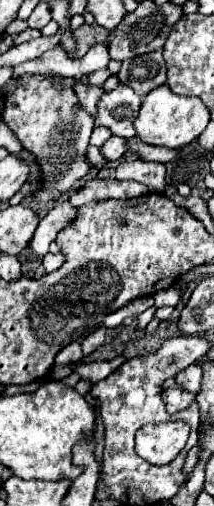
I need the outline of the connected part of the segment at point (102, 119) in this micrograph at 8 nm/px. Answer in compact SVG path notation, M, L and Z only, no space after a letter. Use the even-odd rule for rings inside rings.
M121 83L111 93L101 95L95 113L95 125L103 125L113 135L129 139L135 135L133 121L139 113L139 107L141 107L141 97L135 95L131 87Z

